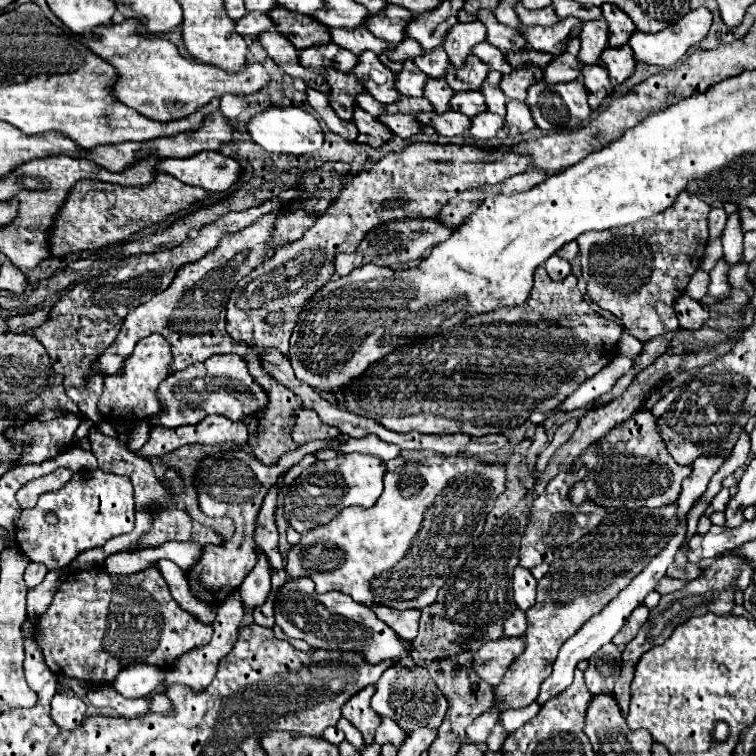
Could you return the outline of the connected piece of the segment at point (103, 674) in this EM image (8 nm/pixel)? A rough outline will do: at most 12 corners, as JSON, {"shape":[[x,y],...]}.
{"shape":[[156,564],[68,574],[36,620],[54,674],[112,682],[208,644]]}

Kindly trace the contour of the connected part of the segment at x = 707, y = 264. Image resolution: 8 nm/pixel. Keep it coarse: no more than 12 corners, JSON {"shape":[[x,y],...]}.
{"shape":[[722,238],[708,242],[700,268],[710,272],[724,256]]}

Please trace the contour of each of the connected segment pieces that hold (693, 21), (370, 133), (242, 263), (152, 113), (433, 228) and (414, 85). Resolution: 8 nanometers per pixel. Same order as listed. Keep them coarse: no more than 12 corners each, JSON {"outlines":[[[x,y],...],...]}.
{"outlines":[[[708,8],[656,34],[634,32],[638,62],[672,68],[712,26]],[[354,110],[354,124],[362,144],[380,148],[392,138],[388,126]],[[272,216],[176,272],[134,308],[92,370],[120,374],[158,332],[178,372],[246,354],[226,302],[266,256]],[[138,32],[92,38],[114,94],[158,122],[254,94],[262,64],[224,72]],[[392,220],[368,232],[336,274],[364,264],[422,260],[452,234],[430,220]],[[412,60],[396,74],[404,96],[422,98],[426,80]]]}

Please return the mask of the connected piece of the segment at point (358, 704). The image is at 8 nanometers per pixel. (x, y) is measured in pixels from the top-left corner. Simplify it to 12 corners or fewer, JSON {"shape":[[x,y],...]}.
{"shape":[[374,686],[352,696],[342,716],[374,742],[380,716],[370,708]]}

